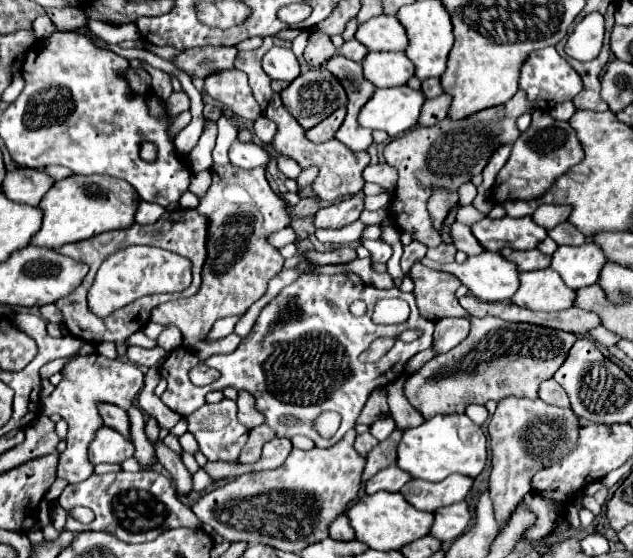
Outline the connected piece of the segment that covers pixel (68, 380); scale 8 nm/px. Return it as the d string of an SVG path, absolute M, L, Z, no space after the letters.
M89 354L71 358L63 366L61 376L63 378L57 388L41 400L41 414L59 414L69 424L67 448L59 456L57 476L67 480L69 484L77 484L94 472L94 466L89 462L88 450L93 434L97 434L101 426L101 414L97 406L101 402L113 402L115 406L129 410L144 385L144 374L138 366L125 362L123 358L109 359L103 358L101 354Z

